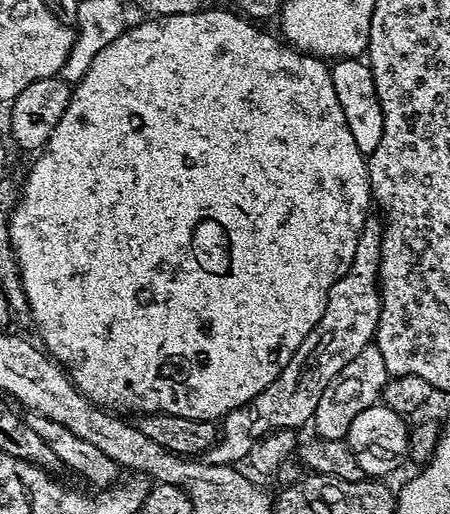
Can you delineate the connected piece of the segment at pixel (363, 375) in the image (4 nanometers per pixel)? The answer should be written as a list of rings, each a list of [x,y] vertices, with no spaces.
[[[370,343],[339,371],[335,379],[323,391],[319,397],[319,407],[315,407],[315,415],[311,422],[312,428],[317,428],[316,436],[322,441],[340,441],[348,438],[349,428],[359,415],[359,411],[367,411],[367,407],[378,404],[382,400],[385,385],[388,384],[391,375],[387,371],[387,363],[383,361],[383,355],[379,355],[376,344]]]

